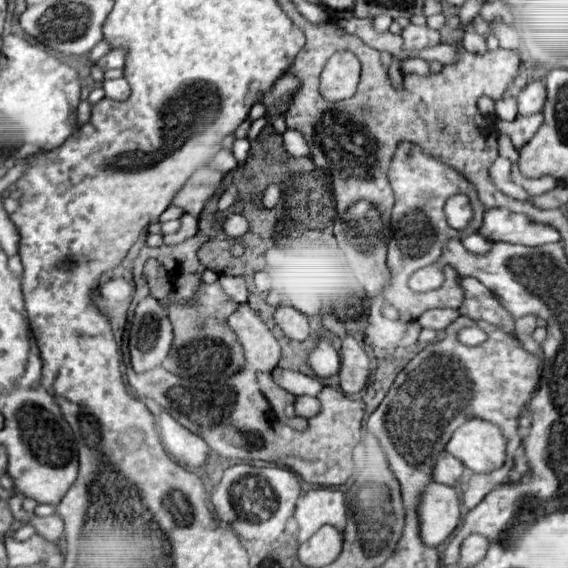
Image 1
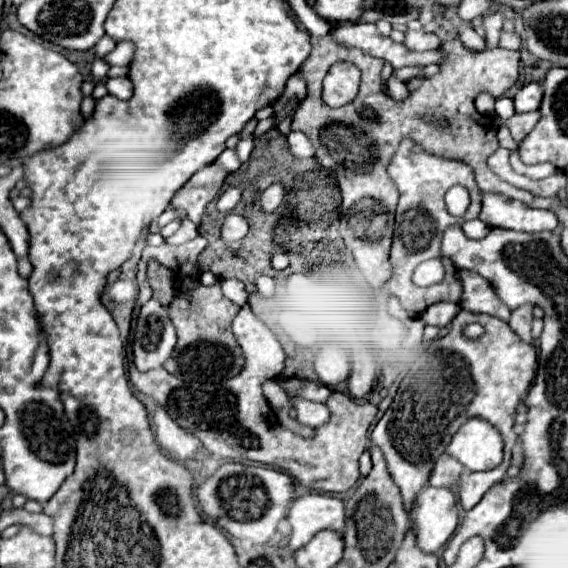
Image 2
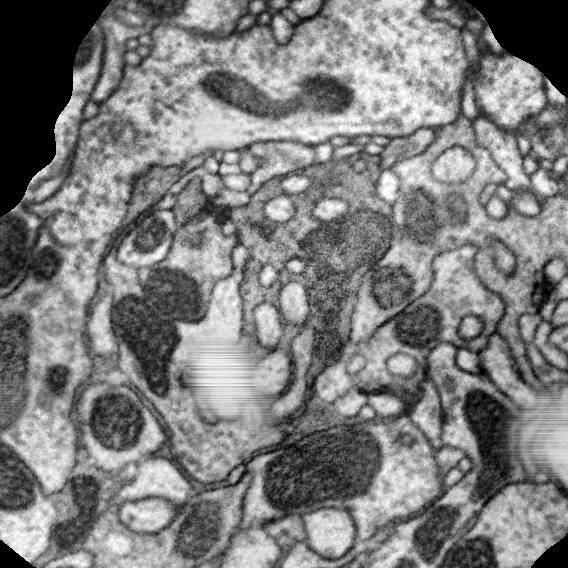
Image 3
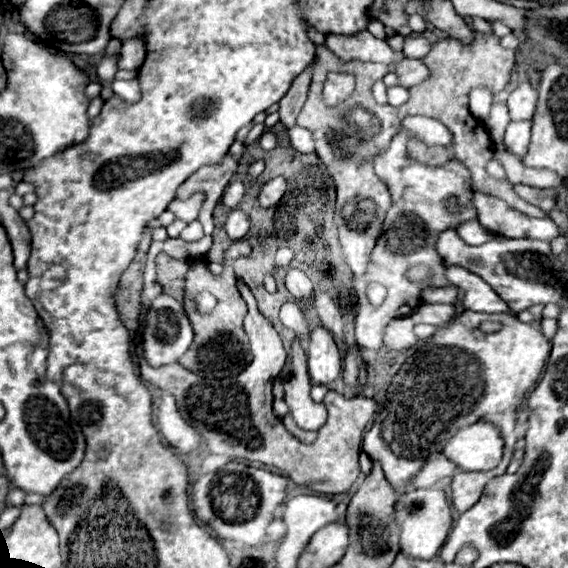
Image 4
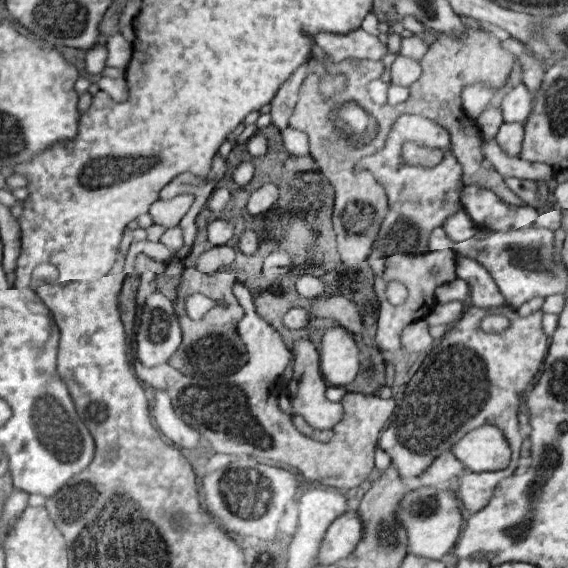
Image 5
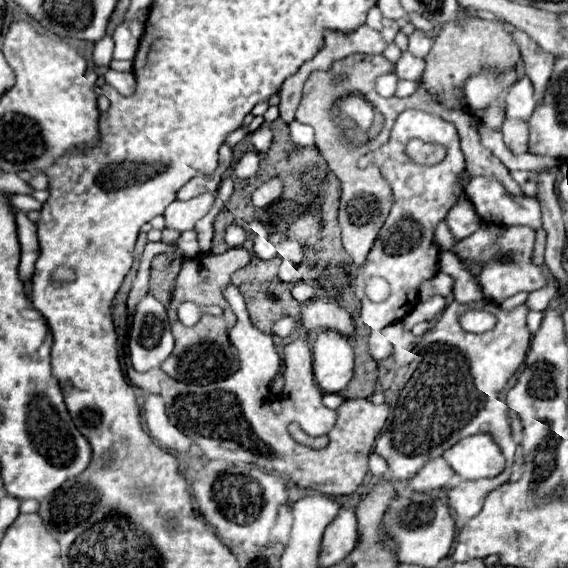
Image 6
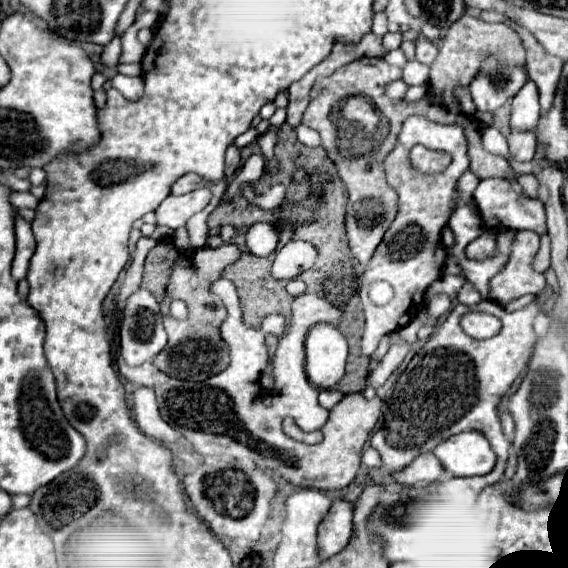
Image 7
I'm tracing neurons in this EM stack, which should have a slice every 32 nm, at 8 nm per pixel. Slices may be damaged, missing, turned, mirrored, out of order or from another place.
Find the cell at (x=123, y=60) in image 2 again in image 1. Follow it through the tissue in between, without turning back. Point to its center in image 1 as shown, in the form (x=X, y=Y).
(x=116, y=59)

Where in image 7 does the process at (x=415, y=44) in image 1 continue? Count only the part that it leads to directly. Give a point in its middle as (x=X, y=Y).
(x=426, y=51)

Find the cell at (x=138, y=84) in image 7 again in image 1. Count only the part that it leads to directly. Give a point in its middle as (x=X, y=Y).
(x=118, y=90)

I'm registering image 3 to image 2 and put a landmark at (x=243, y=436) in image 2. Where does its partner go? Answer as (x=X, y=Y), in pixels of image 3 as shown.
(x=156, y=376)

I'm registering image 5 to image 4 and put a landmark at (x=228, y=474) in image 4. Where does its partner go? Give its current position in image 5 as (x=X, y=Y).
(x=239, y=471)

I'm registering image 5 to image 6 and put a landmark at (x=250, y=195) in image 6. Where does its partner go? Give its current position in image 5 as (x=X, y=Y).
(x=245, y=201)

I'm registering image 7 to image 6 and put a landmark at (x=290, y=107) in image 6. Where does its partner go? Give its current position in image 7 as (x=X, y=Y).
(x=296, y=111)

